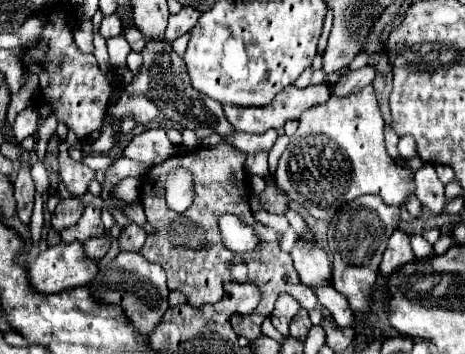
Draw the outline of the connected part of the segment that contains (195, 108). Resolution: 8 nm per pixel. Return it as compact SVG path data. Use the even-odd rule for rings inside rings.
M148 38L146 46L142 50L142 58L144 64L140 66L138 74L134 76L134 80L126 86L128 94L146 94L146 98L150 98L158 110L162 114L166 114L170 120L176 120L178 124L192 128L198 136L198 140L202 142L206 136L210 134L220 134L222 138L234 134L234 128L230 126L230 122L224 116L224 108L220 102L206 98L204 94L196 94L188 82L188 74L186 74L186 66L184 60L172 50L172 46L166 40L154 40Z

